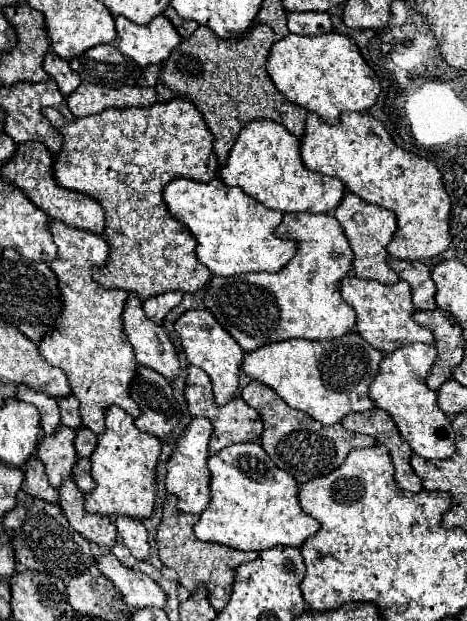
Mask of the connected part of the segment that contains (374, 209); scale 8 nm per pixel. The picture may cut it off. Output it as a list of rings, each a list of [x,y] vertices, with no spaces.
[[[345,192],[343,200],[335,208],[333,216],[341,224],[345,236],[349,240],[349,246],[353,250],[353,270],[351,270],[351,274],[357,276],[357,278],[363,278],[363,280],[377,280],[381,284],[395,284],[395,282],[399,282],[397,274],[393,274],[385,266],[385,258],[387,258],[385,246],[391,242],[391,238],[393,238],[393,234],[397,230],[395,214],[391,210],[385,210],[385,208],[377,206],[377,204],[365,202],[363,198],[357,198],[351,192]]]

